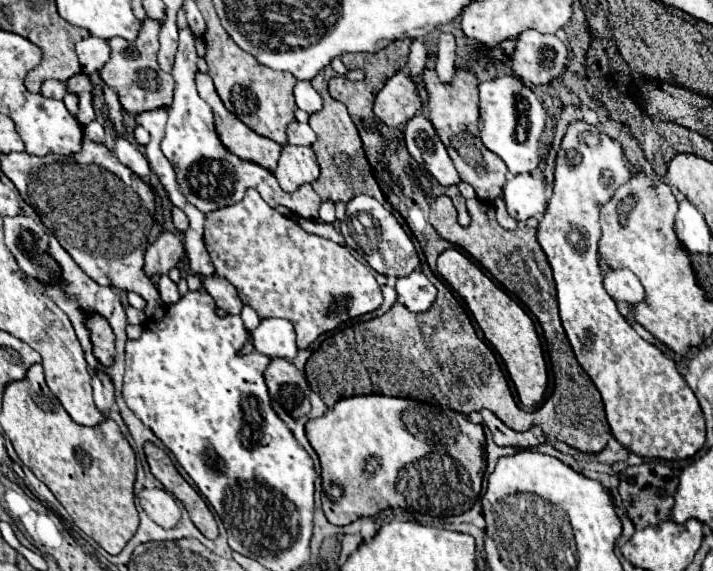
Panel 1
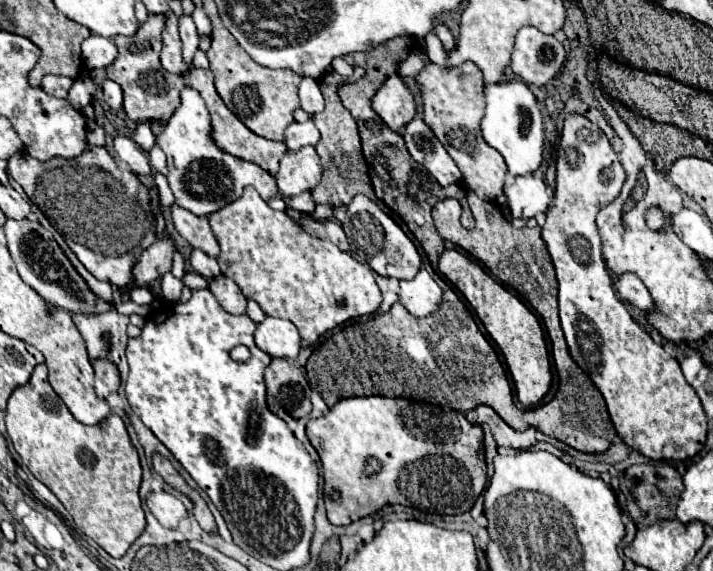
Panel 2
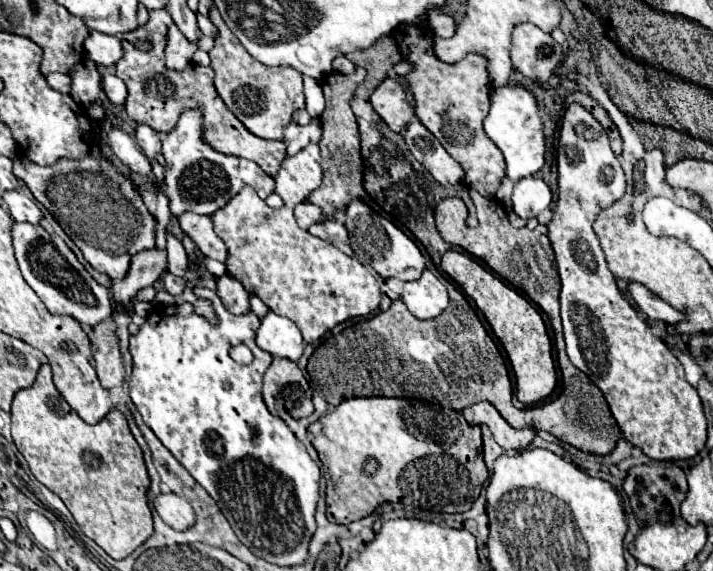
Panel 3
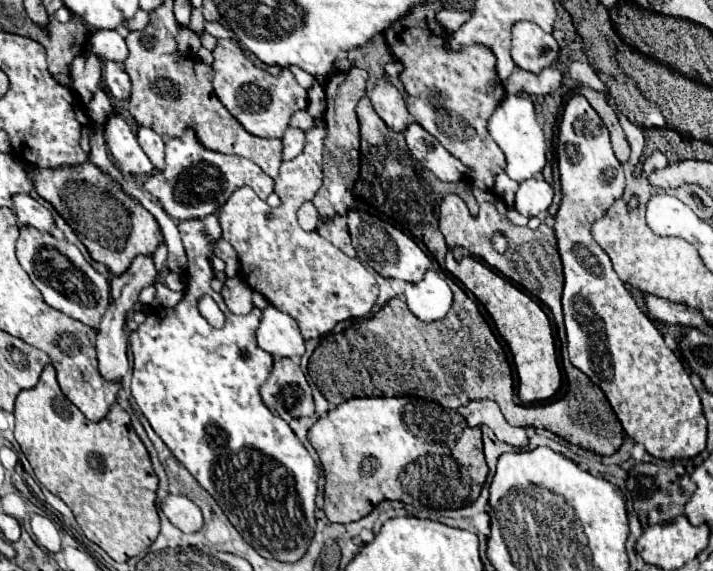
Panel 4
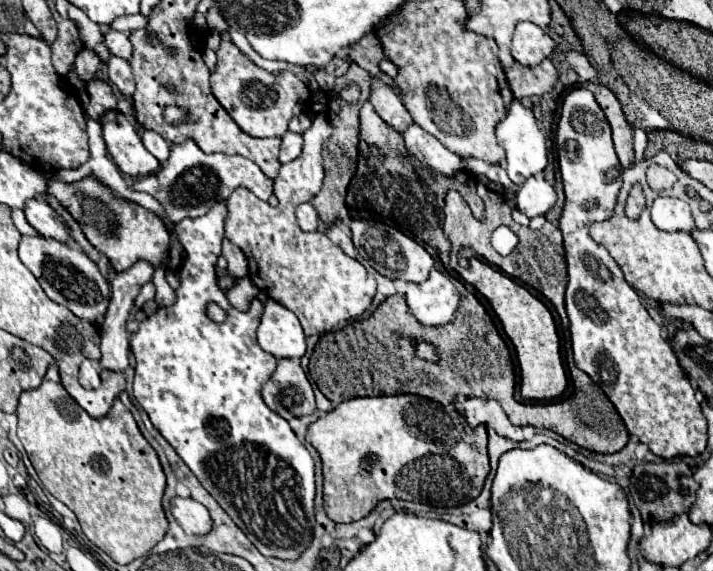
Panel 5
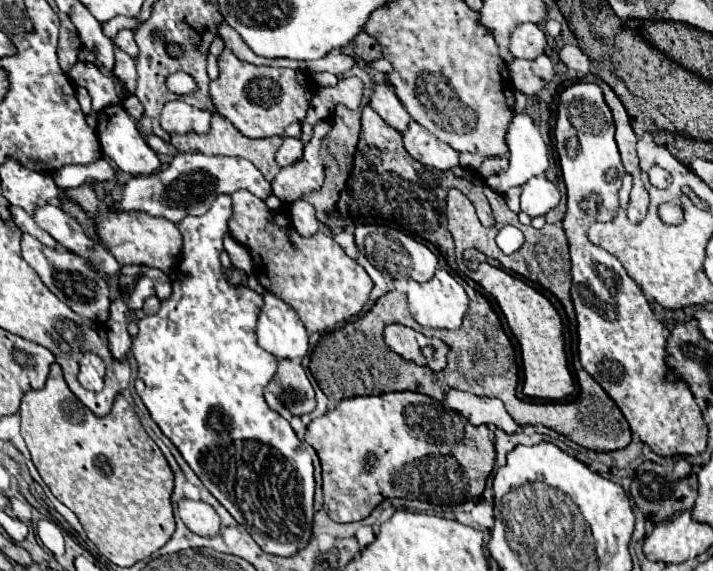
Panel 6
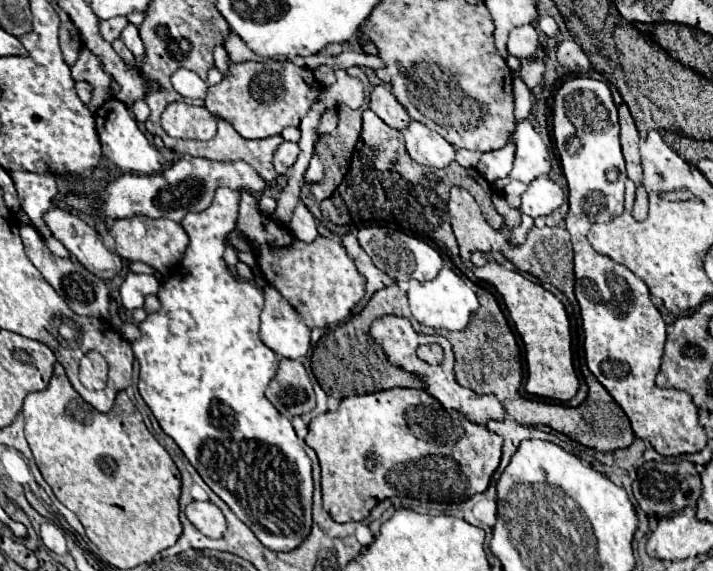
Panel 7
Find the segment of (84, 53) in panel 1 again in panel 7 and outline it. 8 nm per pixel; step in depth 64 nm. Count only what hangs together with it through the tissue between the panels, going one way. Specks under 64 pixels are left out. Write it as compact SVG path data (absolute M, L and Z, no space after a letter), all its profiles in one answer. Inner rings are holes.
M128 24L128 26L124 28L124 32L120 34L120 40L122 40L130 50L132 50L132 54L134 54L138 60L142 60L142 58L144 58L144 42L140 40L138 26Z

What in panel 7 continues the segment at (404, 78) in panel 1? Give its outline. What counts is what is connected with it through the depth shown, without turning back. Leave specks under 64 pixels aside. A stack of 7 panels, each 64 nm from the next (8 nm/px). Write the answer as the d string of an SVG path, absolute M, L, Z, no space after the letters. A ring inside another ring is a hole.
M378 84L372 90L370 96L370 108L392 128L402 130L410 124L410 116L408 112L402 108L402 104L392 96L390 88L386 84Z

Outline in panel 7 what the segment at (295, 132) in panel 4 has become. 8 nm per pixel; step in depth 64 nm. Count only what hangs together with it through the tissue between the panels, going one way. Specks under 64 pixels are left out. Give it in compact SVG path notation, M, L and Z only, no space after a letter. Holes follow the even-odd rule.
M282 142L280 144L280 148L274 154L274 168L276 168L278 176L282 176L282 174L288 172L288 168L296 162L298 152L300 152L298 144L294 144L294 142Z

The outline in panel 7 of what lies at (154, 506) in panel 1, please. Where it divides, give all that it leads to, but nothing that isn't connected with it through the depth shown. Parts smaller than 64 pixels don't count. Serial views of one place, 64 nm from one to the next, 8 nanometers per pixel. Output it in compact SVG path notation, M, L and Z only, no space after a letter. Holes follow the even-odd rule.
M192 502L184 514L208 538L220 538L226 534L226 518L212 502Z

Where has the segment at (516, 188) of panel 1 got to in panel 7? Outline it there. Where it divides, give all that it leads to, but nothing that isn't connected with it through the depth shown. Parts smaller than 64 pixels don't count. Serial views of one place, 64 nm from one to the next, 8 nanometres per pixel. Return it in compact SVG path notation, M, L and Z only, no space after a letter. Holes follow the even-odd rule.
M538 176L522 194L520 210L532 218L548 216L564 202L564 190L548 176Z

